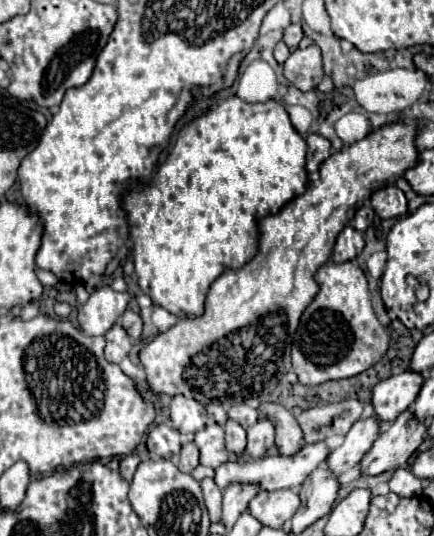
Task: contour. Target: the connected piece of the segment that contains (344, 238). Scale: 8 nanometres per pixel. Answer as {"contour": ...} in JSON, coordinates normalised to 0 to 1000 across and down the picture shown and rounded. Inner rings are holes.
{"contour":[[[797,422],[779,438],[779,450],[774,450],[770,472],[765,472],[765,487],[774,487],[774,491],[806,487],[836,466],[839,459],[836,435]]]}

